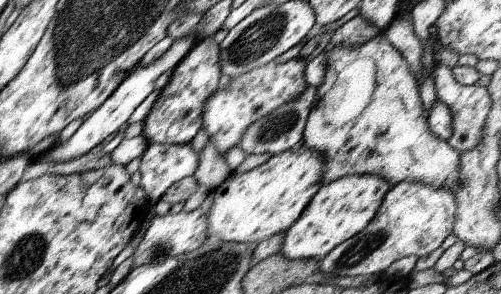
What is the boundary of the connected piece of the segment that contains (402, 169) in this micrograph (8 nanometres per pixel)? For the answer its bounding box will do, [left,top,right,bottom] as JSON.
[302,33,460,193]

